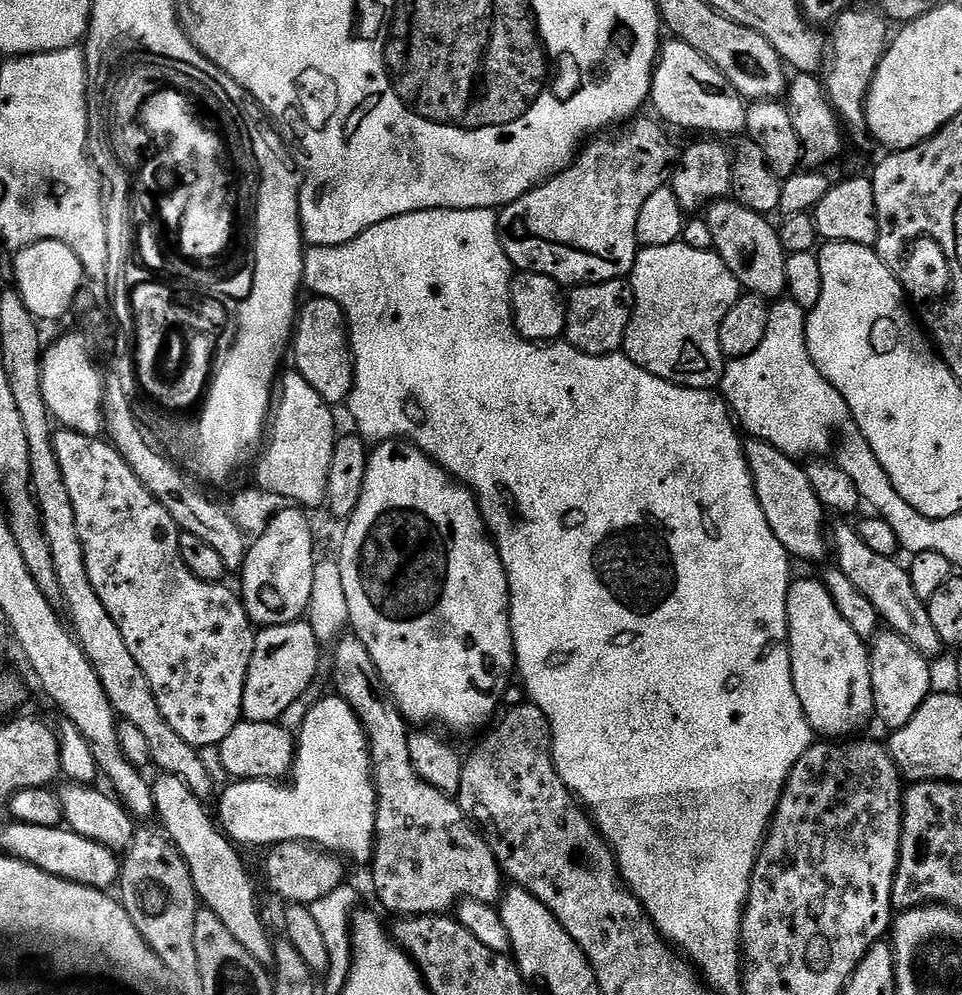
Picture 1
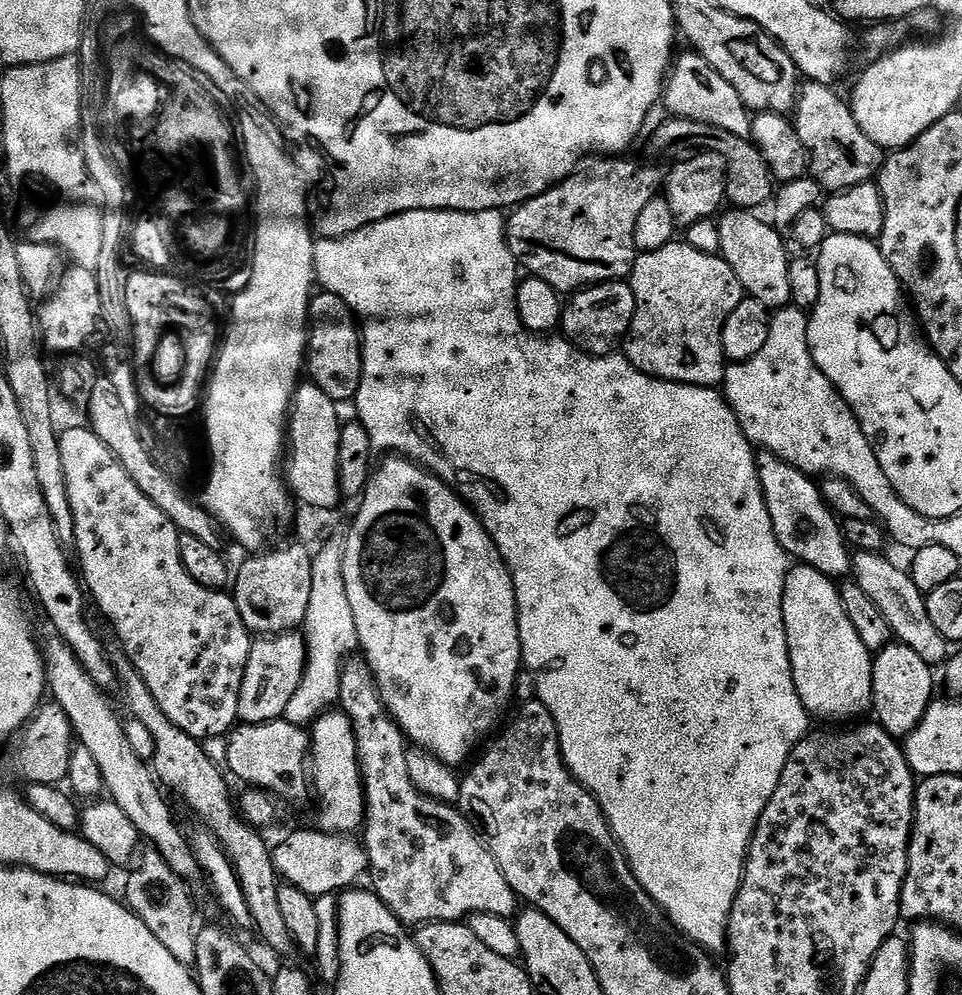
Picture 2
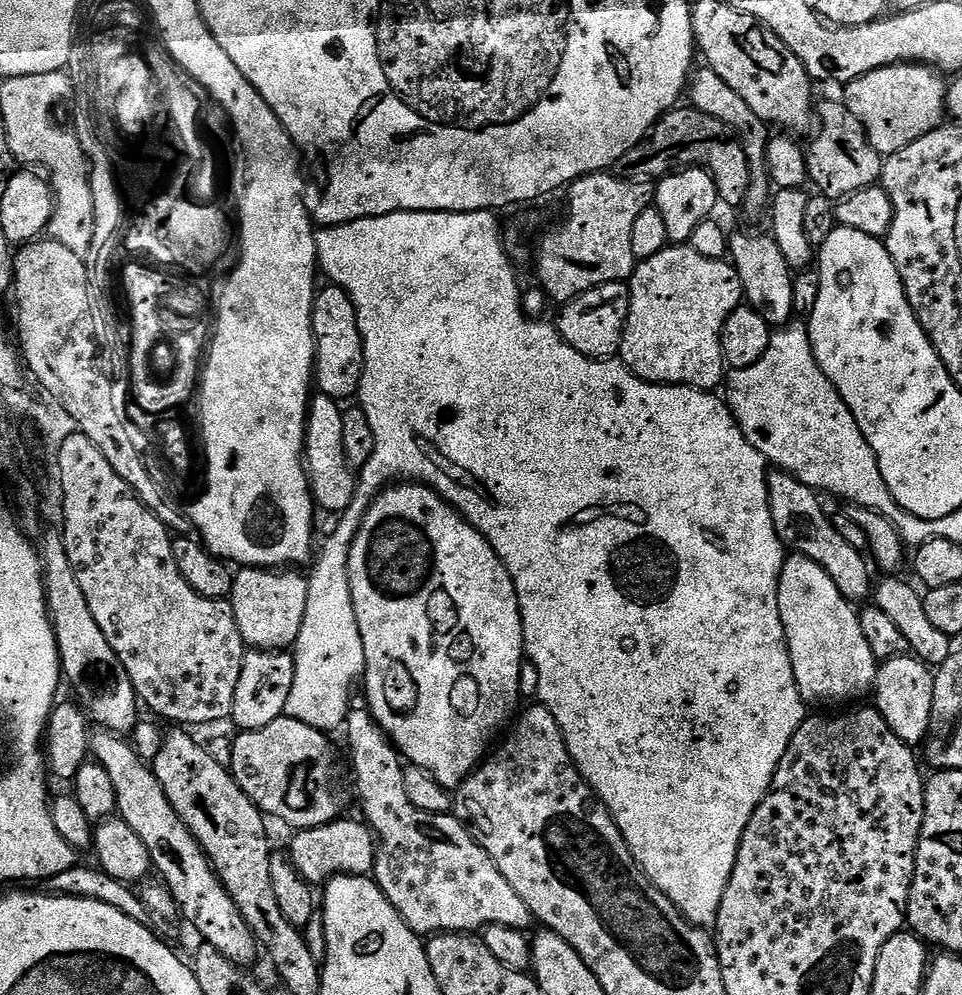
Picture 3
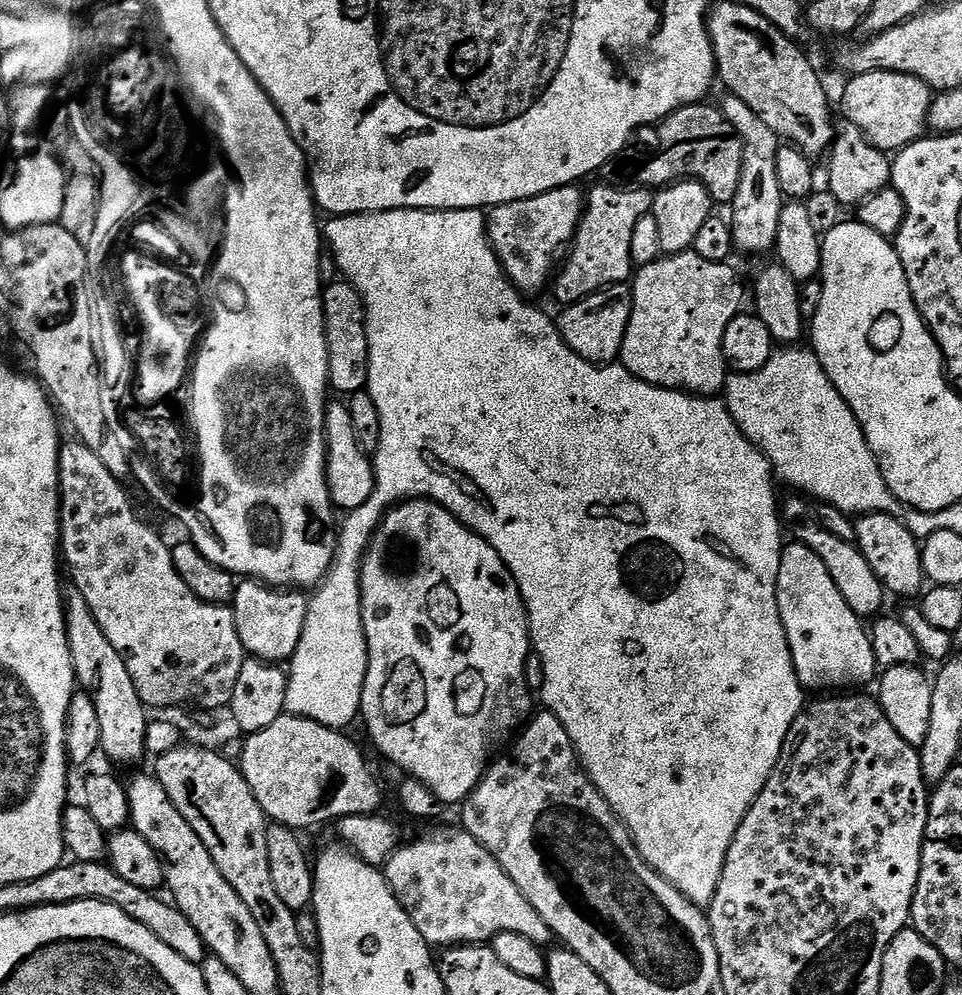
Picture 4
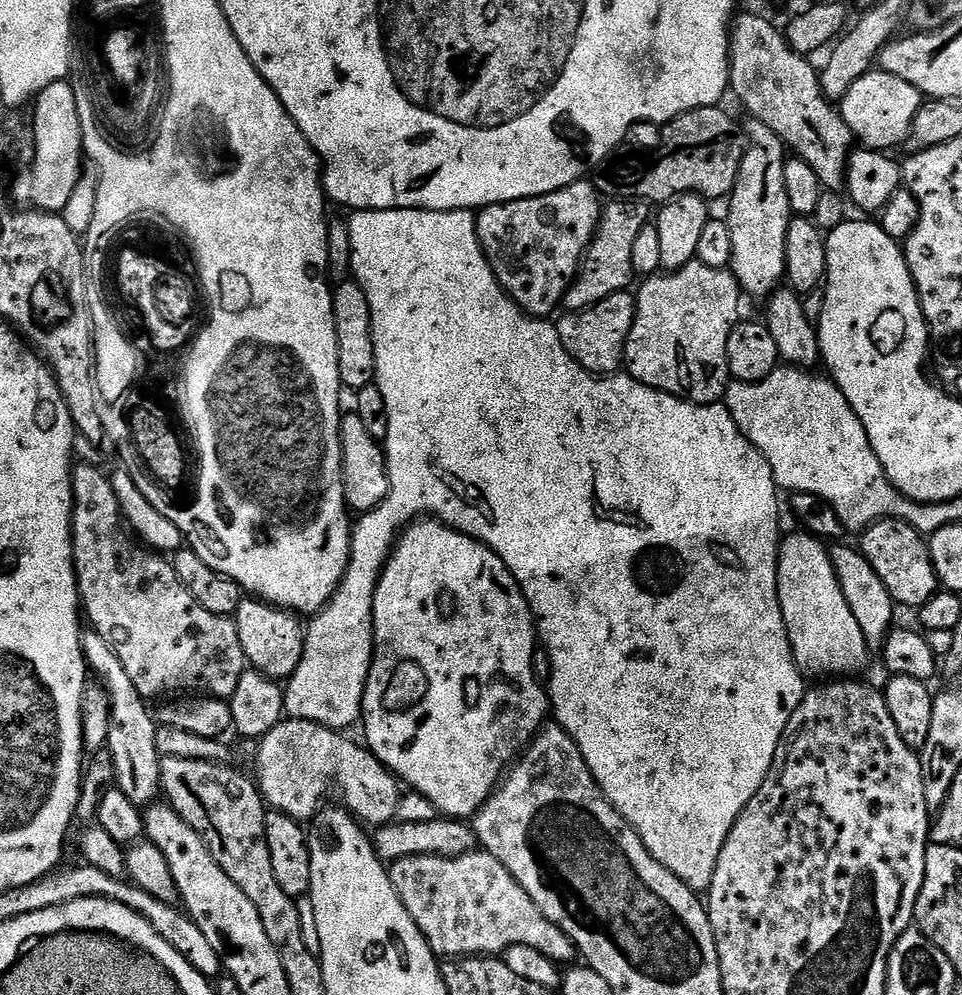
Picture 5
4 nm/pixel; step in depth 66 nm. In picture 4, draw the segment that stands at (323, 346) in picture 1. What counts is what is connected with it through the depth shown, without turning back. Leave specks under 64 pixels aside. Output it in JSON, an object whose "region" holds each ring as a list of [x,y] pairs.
{"region":[[[339,282],[323,289],[324,333],[328,343],[328,382],[333,393],[363,392],[370,374],[370,346],[366,338],[364,303],[353,284]]]}

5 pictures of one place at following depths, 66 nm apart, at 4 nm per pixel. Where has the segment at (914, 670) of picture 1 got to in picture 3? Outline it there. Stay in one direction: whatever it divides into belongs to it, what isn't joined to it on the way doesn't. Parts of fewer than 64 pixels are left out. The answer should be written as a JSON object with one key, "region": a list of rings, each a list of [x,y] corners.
{"region":[[[911,654],[883,661],[876,669],[874,706],[882,718],[886,718],[886,726],[890,726],[890,730],[894,730],[894,734],[898,734],[898,738],[902,738],[902,742],[909,746],[923,745],[929,739],[927,736],[932,728],[931,707],[935,680],[933,673],[929,665],[923,664]]]}

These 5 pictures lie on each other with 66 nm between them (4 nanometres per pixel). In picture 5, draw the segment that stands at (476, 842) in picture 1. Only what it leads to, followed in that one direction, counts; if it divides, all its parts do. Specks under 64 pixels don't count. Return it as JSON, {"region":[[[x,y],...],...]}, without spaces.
{"region":[[[477,850],[458,858],[407,856],[391,865],[390,875],[402,906],[410,910],[438,958],[496,958],[510,946],[522,945],[534,946],[561,966],[577,959],[575,942],[534,906],[530,894],[489,852]]]}

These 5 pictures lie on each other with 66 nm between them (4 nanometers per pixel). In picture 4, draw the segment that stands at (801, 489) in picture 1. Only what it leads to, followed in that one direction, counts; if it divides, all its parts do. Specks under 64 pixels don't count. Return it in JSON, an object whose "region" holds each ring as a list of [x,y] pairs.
{"region":[[[788,500],[785,504],[783,501],[783,523],[787,527],[788,524],[792,527],[792,532],[796,535],[793,537],[799,543],[814,550],[814,554],[818,554],[818,558],[822,558],[822,562],[826,562],[826,570],[830,570],[830,578],[834,578],[834,586],[838,586],[838,594],[842,594],[842,598],[846,598],[846,606],[850,606],[850,610],[854,610],[854,614],[858,614],[861,618],[879,617],[882,612],[880,607],[884,604],[884,596],[886,597],[886,589],[884,583],[878,578],[878,574],[874,574],[870,562],[866,562],[866,554],[862,554],[862,550],[855,544],[842,542],[842,538],[830,534],[830,530],[820,527],[813,517],[811,520],[808,517],[808,508],[803,504],[805,501],[800,500]]]}

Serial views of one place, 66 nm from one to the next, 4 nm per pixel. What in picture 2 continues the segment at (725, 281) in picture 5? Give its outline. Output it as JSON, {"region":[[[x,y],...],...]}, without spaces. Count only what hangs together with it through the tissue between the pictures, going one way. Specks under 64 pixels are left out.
{"region":[[[673,242],[662,246],[662,250],[639,253],[632,267],[630,283],[636,309],[628,338],[622,345],[623,355],[628,357],[628,361],[648,376],[657,376],[675,384],[693,384],[699,388],[723,385],[726,361],[722,350],[722,330],[726,318],[730,318],[746,298],[738,274],[730,270],[723,256],[702,254],[702,250],[694,250],[694,246],[686,242]]]}

